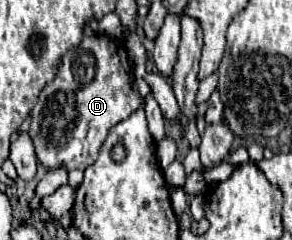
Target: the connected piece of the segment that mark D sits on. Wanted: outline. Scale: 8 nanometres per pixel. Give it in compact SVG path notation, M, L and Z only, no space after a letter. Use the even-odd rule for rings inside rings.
M101 35L83 37L81 45L71 49L61 65L57 77L47 83L31 111L29 137L35 145L37 161L47 169L81 169L85 171L95 163L101 143L107 137L107 131L123 121L127 113L133 113L139 105L145 105L149 131L156 143L165 137L164 117L159 104L148 95L141 97L133 89L133 73L127 61L125 45L123 57L119 57L119 43L105 39Z

